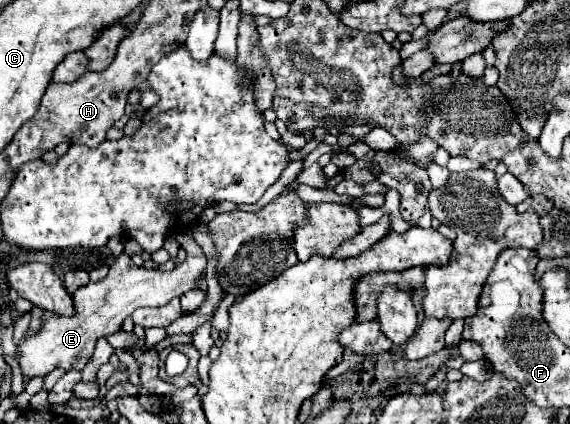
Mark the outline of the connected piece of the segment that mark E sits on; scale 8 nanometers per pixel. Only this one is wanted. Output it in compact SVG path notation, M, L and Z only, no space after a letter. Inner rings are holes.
M177 231L175 237L177 237L177 241L185 247L187 259L185 259L183 263L175 265L171 271L159 271L159 269L143 269L143 267L137 267L137 265L131 261L131 257L127 257L125 253L121 253L121 255L117 257L117 261L111 265L109 275L107 275L105 279L95 281L95 283L91 281L89 285L85 285L85 287L81 287L79 291L75 291L73 295L75 295L75 311L77 311L77 315L73 315L73 317L51 315L51 317L43 323L39 335L29 337L29 339L23 339L21 345L17 347L17 349L19 349L17 361L19 361L21 369L23 369L23 375L25 375L25 377L39 377L39 375L51 373L53 369L77 369L77 371L81 371L81 369L87 365L89 357L93 355L95 341L97 341L99 337L103 337L103 335L111 335L111 333L119 331L121 323L123 323L135 309L139 309L139 307L161 307L161 305L167 305L171 299L181 297L181 295L185 295L185 293L191 291L191 289L197 289L197 281L199 281L199 277L201 277L203 271L205 271L207 259L205 259L201 247L195 243L195 239L191 237L189 231Z

